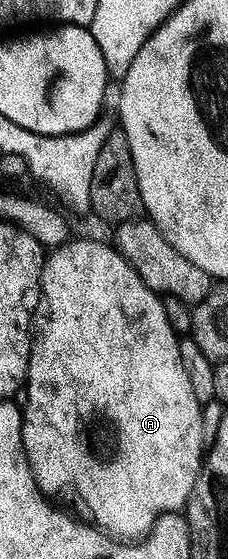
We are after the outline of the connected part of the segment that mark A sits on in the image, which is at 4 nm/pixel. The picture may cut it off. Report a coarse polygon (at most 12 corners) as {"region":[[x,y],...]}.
{"region":[[49,249],[22,444],[117,540],[187,507],[202,404],[161,295]]}

